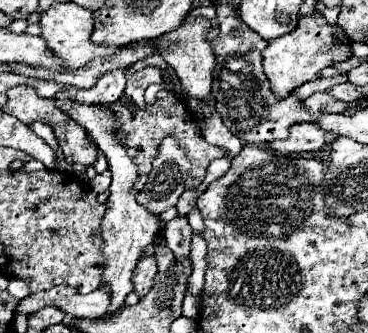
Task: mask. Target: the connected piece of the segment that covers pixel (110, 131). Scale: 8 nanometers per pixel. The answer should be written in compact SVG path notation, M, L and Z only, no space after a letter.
M60 89L54 95L56 107L60 111L64 111L66 115L70 115L70 119L74 119L76 123L80 123L88 137L98 145L98 149L106 155L110 171L112 171L112 183L110 183L110 197L106 203L106 215L102 219L102 235L104 235L104 255L106 255L106 269L102 273L102 285L108 285L108 291L112 295L112 307L108 307L108 313L116 313L122 305L126 295L134 289L132 285L132 271L136 267L136 261L140 259L142 251L146 245L150 245L154 241L154 237L158 235L162 223L158 219L158 215L150 213L146 207L142 207L136 197L138 197L138 189L134 187L136 179L138 179L138 169L132 161L132 157L128 155L128 147L122 141L120 133L120 121L118 115L114 111L110 111L110 107L104 105L90 105L84 101L76 101L70 99L66 89Z

